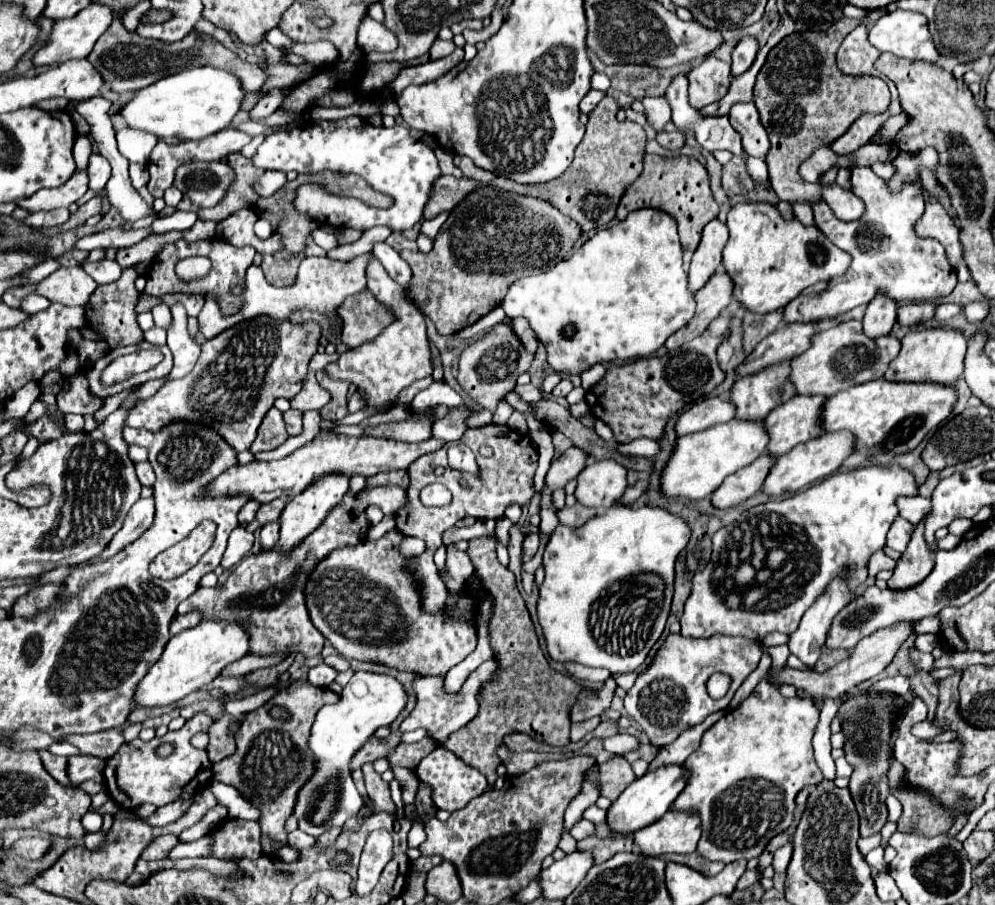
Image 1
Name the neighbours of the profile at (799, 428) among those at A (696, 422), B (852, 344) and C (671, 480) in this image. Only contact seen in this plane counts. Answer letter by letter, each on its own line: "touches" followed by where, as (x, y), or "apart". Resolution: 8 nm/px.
A: apart
B: touches (811, 395)
C: touches (766, 434)

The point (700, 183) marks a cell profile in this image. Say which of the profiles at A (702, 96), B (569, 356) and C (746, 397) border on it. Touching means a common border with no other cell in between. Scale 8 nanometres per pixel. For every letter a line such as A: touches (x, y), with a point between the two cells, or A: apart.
A: apart
B: touches (664, 212)
C: apart

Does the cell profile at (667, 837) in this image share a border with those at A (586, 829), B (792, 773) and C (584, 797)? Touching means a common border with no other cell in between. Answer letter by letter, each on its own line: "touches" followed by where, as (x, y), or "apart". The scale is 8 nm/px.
A: apart
B: touches (699, 821)
C: apart

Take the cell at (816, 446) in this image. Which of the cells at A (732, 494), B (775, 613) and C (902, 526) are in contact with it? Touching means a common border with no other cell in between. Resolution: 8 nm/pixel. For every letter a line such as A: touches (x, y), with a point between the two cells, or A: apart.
A: touches (766, 475)
B: touches (803, 488)
C: apart

